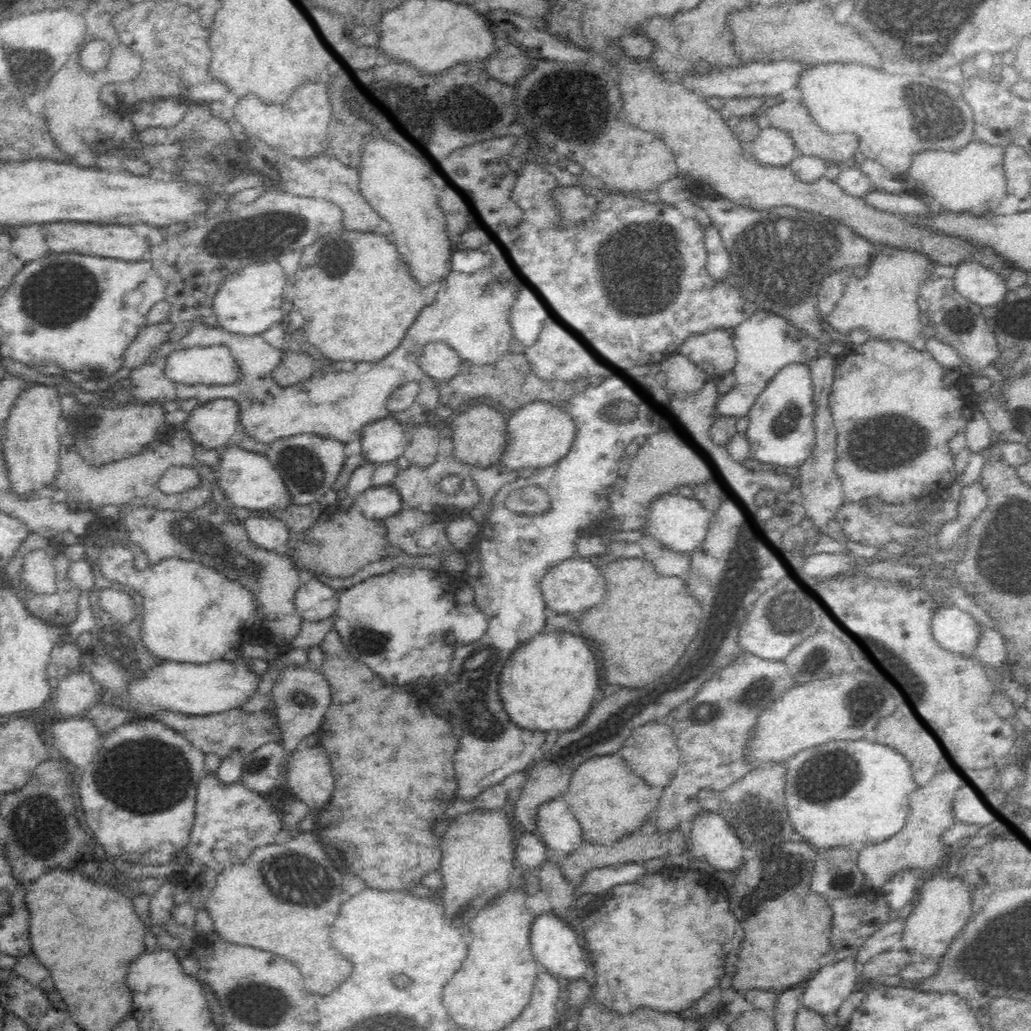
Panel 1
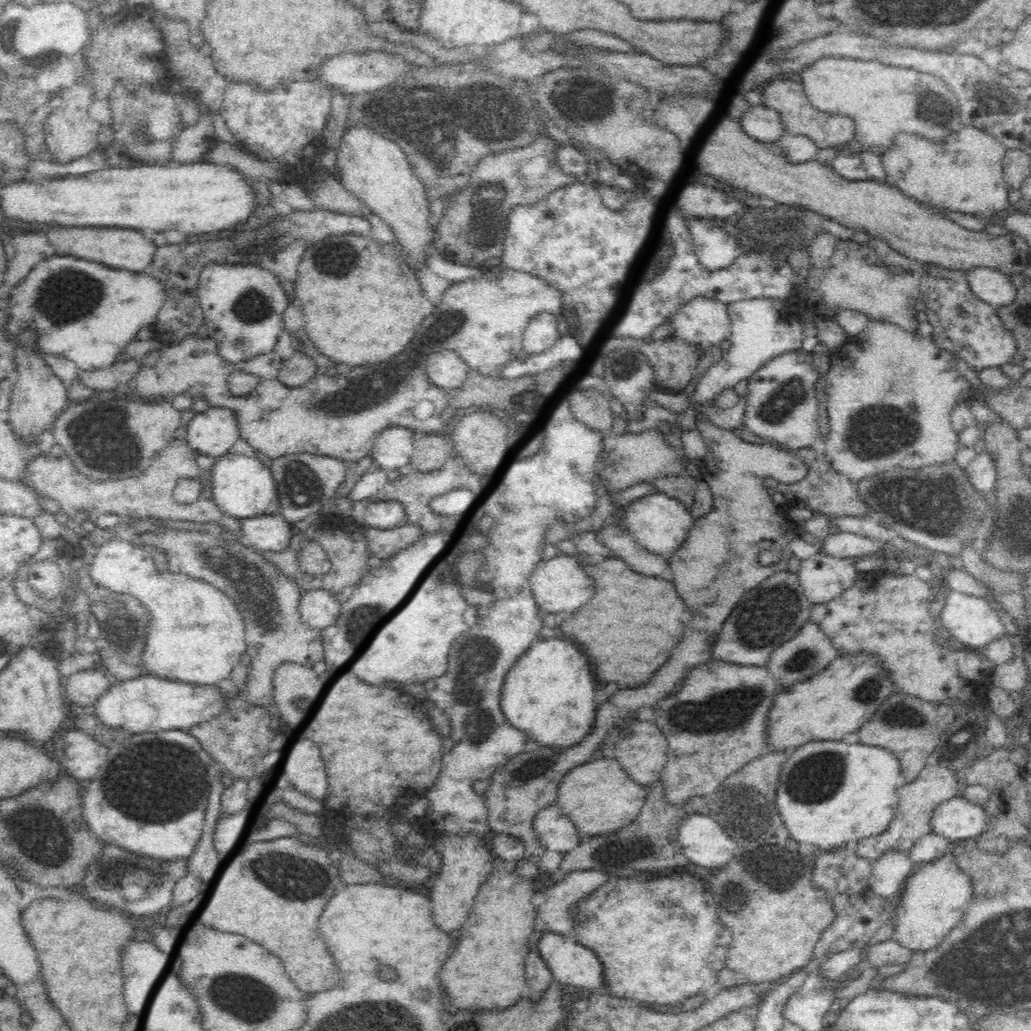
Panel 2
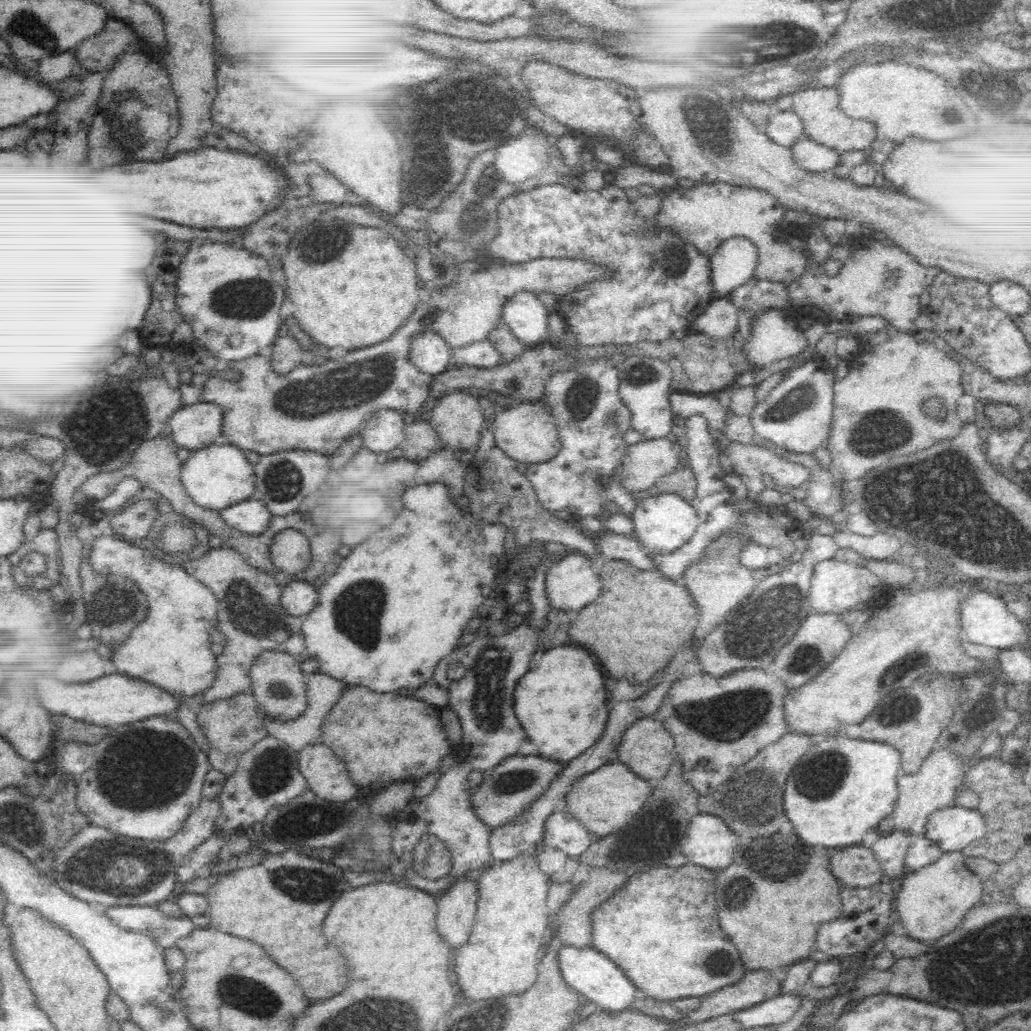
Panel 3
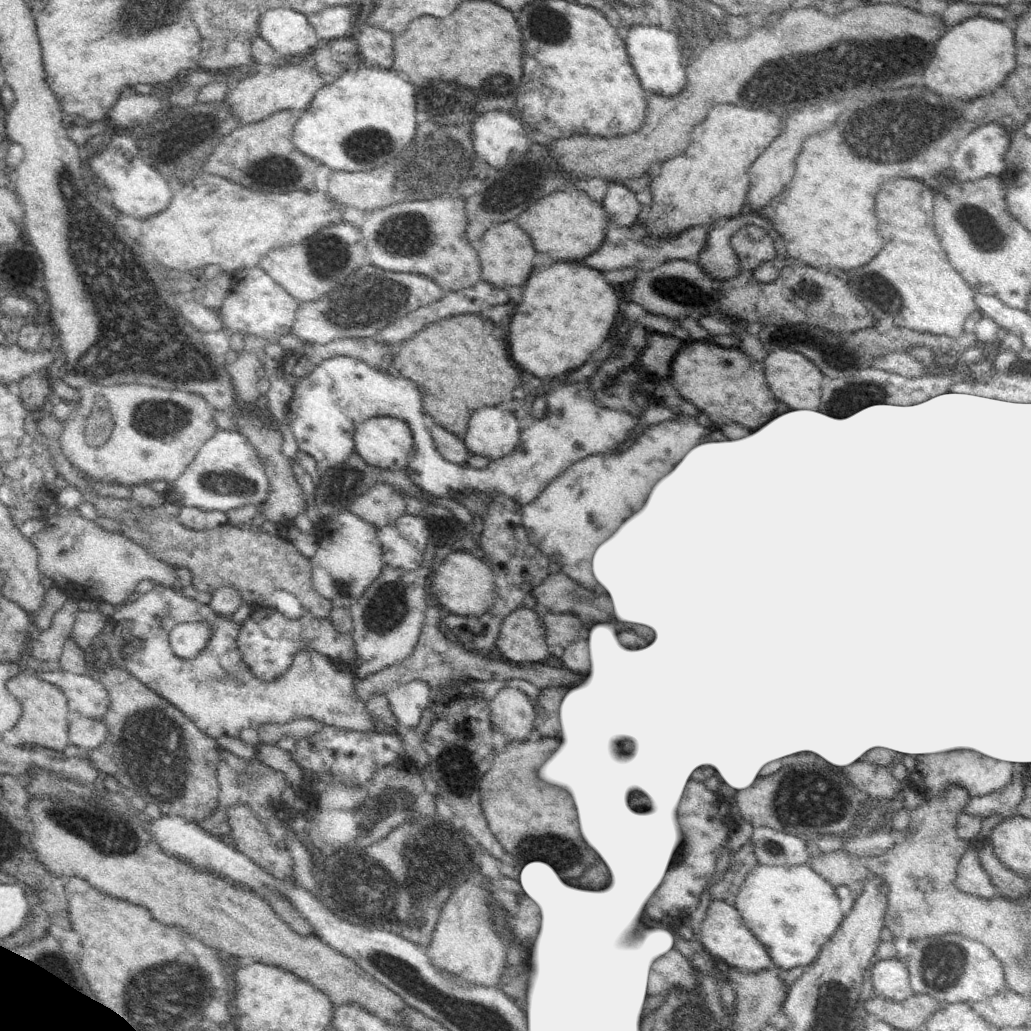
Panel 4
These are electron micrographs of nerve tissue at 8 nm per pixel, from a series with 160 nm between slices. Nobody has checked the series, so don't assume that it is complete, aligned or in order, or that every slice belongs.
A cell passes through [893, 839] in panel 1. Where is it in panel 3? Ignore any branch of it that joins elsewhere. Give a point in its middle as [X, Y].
[941, 777]

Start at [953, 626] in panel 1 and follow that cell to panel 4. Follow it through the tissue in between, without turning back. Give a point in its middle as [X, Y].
[137, 190]

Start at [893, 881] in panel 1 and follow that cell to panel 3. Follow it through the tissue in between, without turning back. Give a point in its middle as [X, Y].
[890, 852]

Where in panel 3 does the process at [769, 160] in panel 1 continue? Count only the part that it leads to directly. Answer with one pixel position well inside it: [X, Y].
[785, 128]

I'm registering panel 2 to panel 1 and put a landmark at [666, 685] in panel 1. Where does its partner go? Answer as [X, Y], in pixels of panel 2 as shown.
[654, 690]

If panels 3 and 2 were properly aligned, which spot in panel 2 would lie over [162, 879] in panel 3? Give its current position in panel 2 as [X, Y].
[175, 887]

